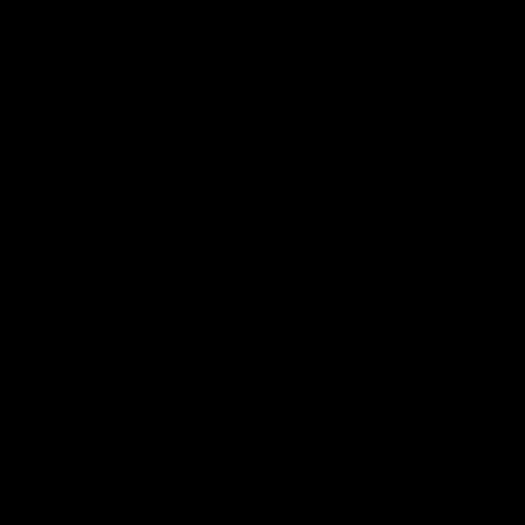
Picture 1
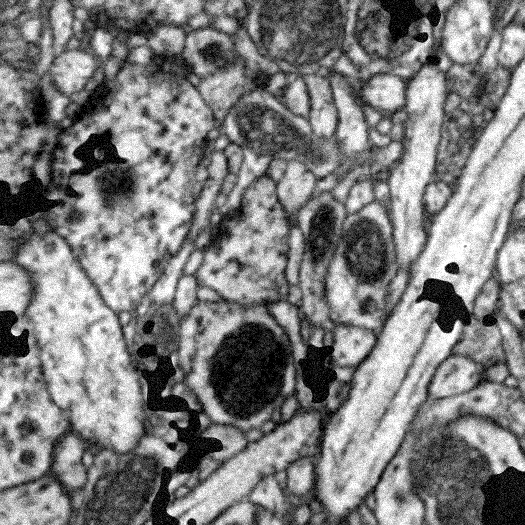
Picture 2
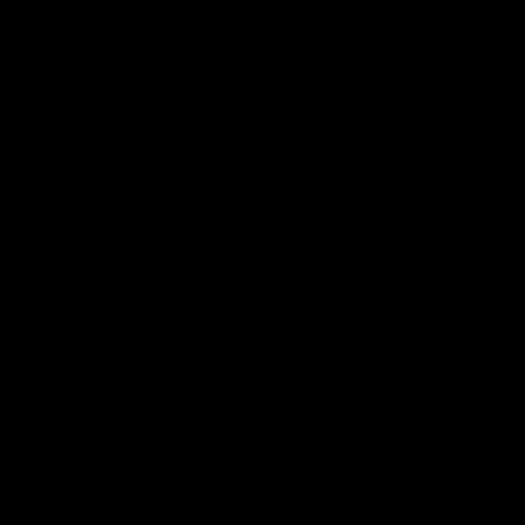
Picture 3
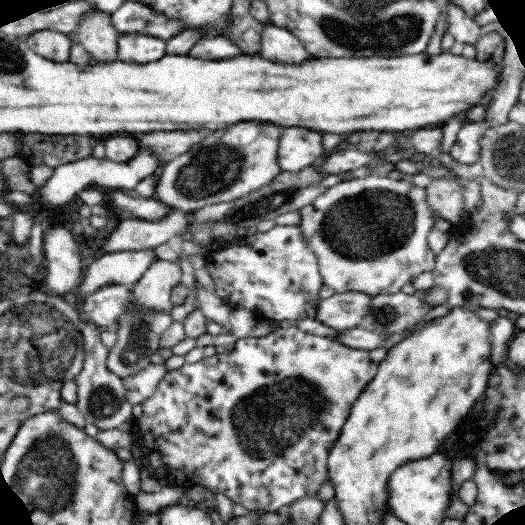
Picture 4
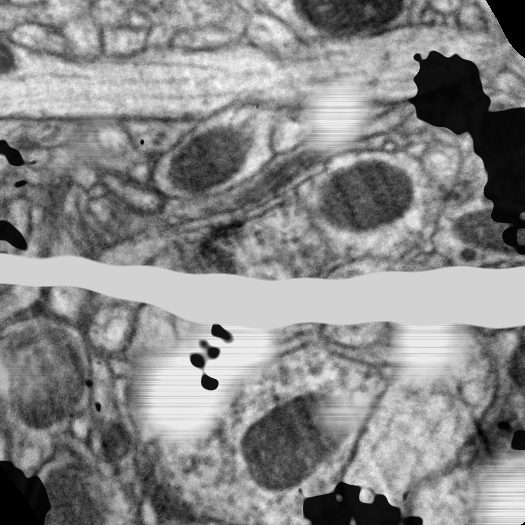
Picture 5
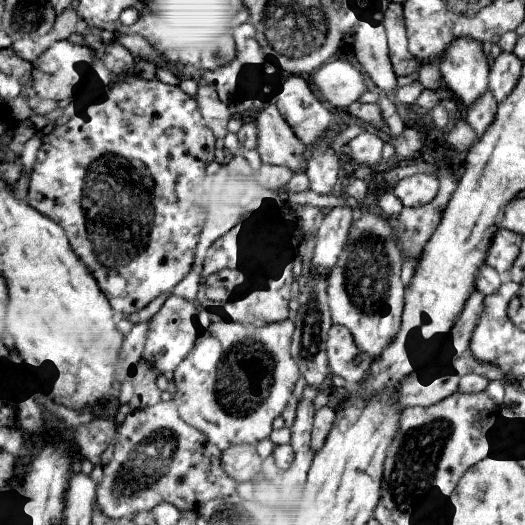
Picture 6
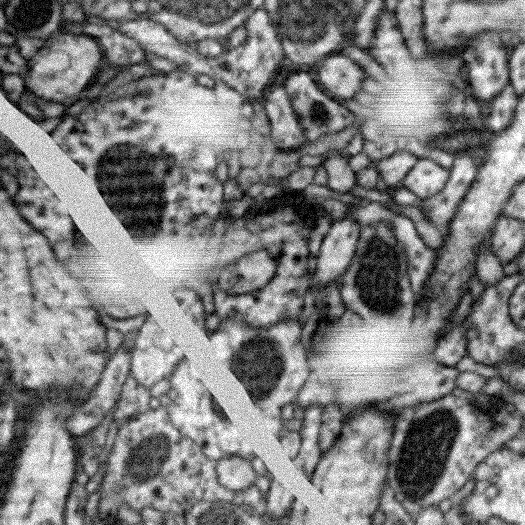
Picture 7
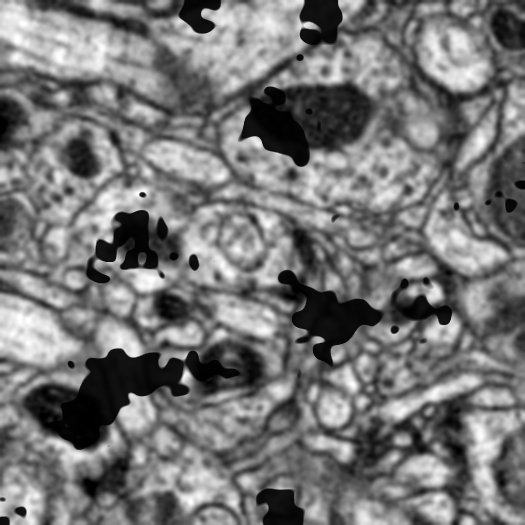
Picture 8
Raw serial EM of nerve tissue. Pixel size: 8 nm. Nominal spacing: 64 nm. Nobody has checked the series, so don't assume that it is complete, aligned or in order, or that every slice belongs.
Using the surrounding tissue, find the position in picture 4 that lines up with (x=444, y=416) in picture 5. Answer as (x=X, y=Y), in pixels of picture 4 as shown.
(x=433, y=403)

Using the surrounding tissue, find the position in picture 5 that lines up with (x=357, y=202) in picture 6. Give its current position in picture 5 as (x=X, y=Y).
(x=160, y=198)

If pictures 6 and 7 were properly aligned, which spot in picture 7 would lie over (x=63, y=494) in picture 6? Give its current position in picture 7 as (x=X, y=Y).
(x=58, y=499)

